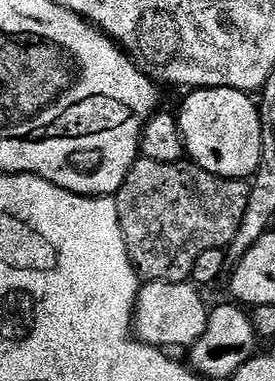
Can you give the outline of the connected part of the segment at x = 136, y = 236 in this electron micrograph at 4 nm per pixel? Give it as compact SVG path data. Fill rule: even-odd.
M141 157L130 169L126 181L116 190L114 198L126 249L141 280L187 283L192 279L194 263L202 253L231 247L238 225L242 225L242 217L246 217L250 186L243 179L227 179L206 173L206 169L191 161L163 163Z

